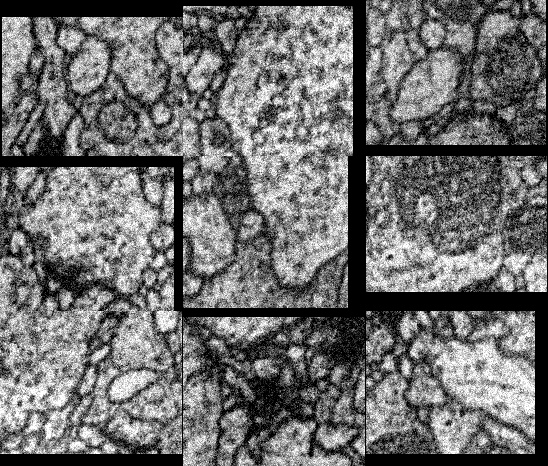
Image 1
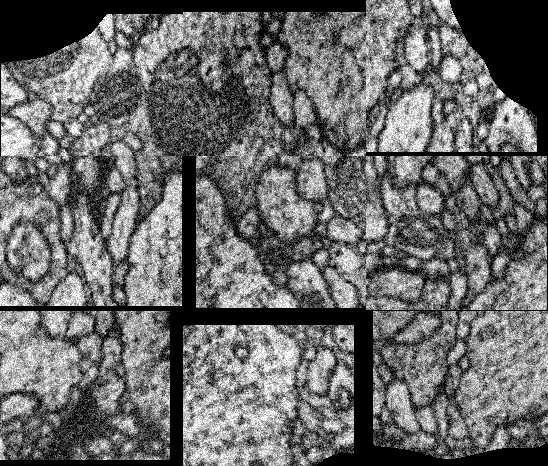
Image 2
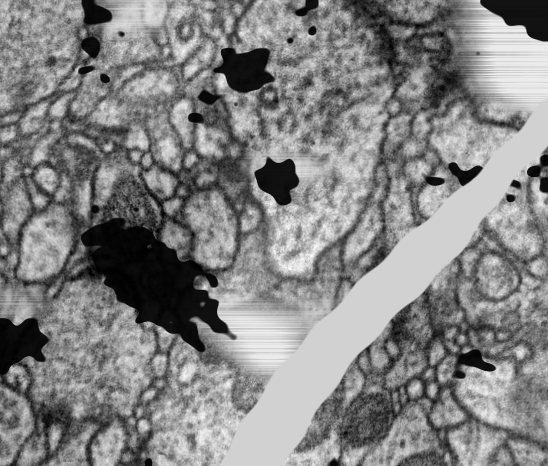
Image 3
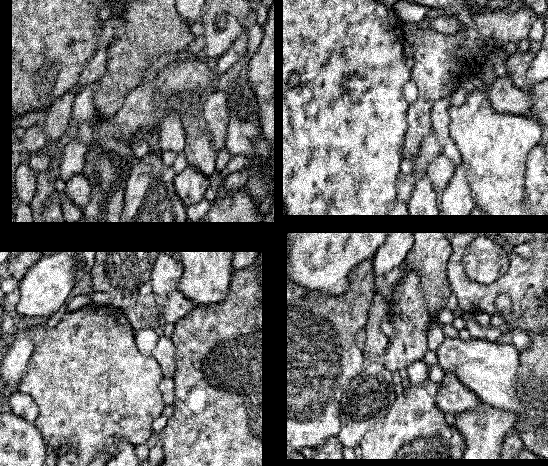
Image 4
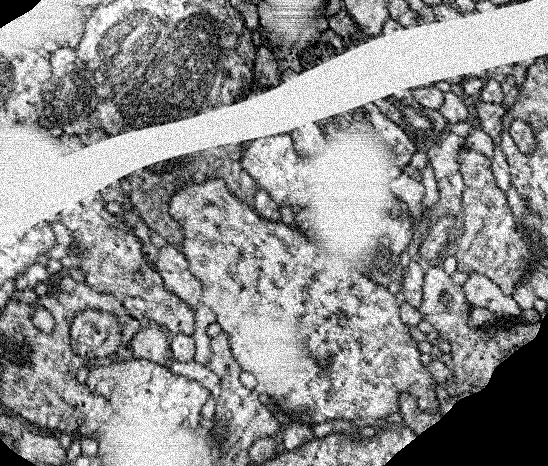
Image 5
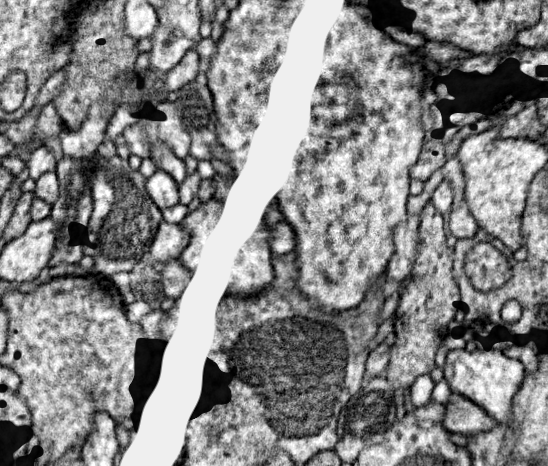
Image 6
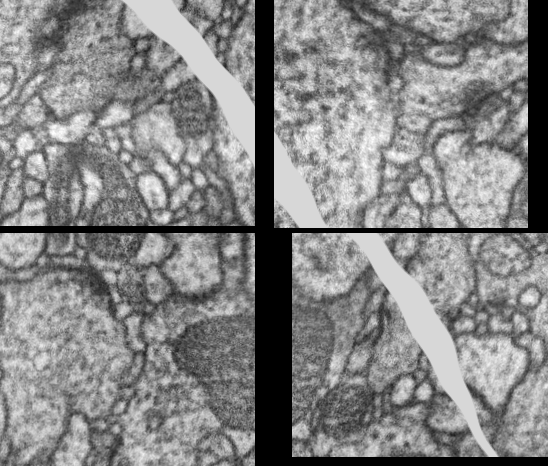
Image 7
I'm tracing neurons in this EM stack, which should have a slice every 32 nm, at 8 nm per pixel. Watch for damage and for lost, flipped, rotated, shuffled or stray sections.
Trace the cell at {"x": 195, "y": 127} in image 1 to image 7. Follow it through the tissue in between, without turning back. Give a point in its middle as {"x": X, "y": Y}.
{"x": 158, "y": 130}

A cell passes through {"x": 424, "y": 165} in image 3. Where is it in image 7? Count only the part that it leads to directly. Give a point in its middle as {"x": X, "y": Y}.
{"x": 419, "y": 190}

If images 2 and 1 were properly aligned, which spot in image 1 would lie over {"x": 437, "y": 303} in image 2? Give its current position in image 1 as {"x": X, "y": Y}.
{"x": 99, "y": 405}

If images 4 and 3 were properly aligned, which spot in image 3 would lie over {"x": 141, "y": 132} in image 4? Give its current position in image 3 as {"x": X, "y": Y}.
{"x": 107, "y": 131}

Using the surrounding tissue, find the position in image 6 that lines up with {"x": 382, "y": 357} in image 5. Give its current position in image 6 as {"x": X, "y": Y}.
{"x": 264, "y": 36}

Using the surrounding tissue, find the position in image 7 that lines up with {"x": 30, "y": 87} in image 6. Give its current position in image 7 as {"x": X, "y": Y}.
{"x": 18, "y": 80}

